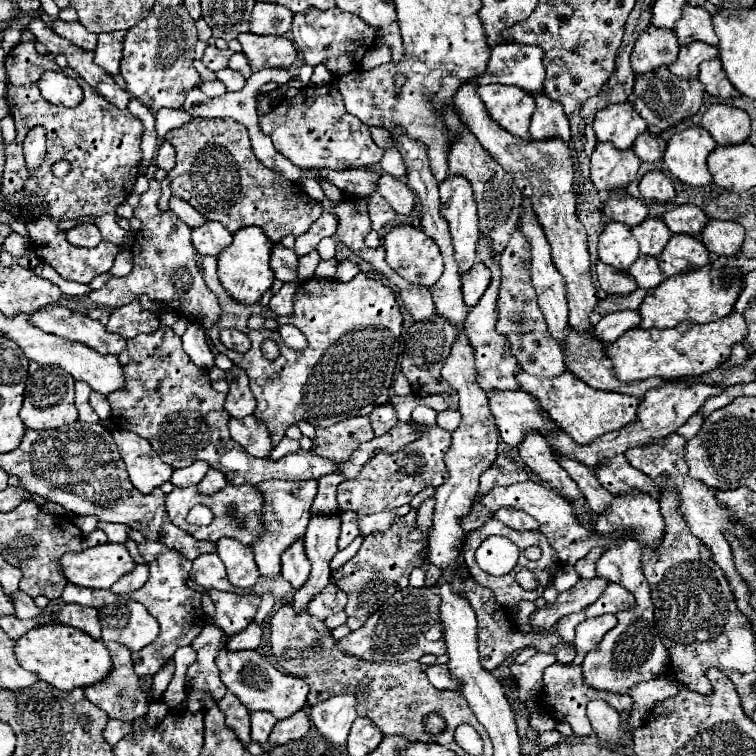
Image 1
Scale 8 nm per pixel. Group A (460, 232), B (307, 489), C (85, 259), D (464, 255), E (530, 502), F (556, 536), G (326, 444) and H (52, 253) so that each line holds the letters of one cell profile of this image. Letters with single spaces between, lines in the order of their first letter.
A D
B
C H
E F
G

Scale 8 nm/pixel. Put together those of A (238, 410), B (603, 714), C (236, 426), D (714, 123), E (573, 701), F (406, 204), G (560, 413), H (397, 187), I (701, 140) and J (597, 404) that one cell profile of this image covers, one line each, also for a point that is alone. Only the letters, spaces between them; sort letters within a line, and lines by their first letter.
A
B
C
D
E
F H
G J
I

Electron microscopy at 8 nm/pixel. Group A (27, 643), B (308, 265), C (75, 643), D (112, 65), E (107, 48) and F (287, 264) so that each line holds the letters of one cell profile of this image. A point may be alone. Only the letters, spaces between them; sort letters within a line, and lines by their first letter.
A C
B
D E
F

